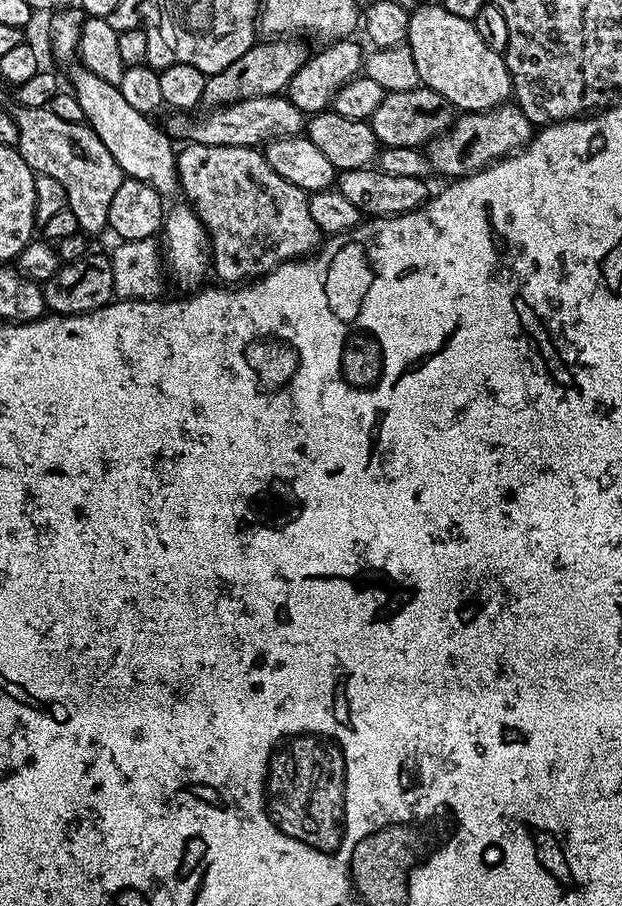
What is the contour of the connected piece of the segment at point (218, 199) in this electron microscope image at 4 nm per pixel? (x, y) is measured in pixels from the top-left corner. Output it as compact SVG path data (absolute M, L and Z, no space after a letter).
M185 143L176 154L176 178L179 191L184 191L183 199L196 211L196 217L208 232L212 249L210 268L221 285L239 286L251 282L288 260L315 253L321 243L322 233L310 215L309 193L294 186L294 182L286 182L282 174L274 174L259 147Z

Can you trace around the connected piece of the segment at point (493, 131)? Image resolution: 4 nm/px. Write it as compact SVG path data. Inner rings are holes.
M505 102L499 108L485 112L465 112L457 115L451 126L426 145L426 155L435 175L459 178L473 176L498 160L519 152L532 141L534 126L515 102Z

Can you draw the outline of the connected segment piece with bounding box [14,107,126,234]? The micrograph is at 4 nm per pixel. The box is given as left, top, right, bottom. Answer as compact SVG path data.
M51 107L22 108L14 112L20 143L18 151L33 173L58 178L66 190L67 208L78 218L80 231L85 234L108 228L110 202L120 183L126 179L124 171L114 162L114 154L102 146L102 138L94 134L87 123L66 122L54 114Z

